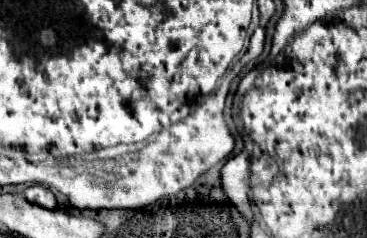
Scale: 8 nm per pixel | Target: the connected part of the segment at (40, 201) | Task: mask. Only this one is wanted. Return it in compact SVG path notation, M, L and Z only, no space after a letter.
M32 185L24 191L24 197L34 203L34 205L40 205L40 207L46 207L46 209L58 209L58 203L54 199L54 195L50 193L50 189L46 187L40 187L40 185Z

